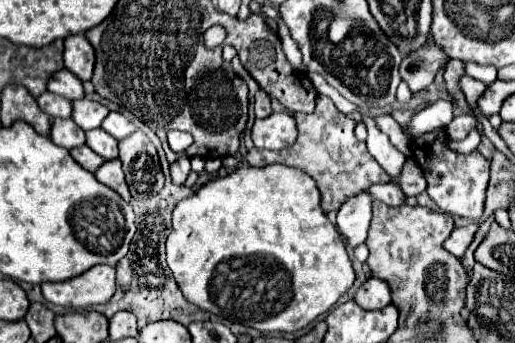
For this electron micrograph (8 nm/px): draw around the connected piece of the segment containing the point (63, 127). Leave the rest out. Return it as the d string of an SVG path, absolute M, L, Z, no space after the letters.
M53 119L51 139L53 139L53 143L57 143L65 149L73 149L73 147L81 147L85 143L85 133L81 131L81 127L77 127L73 123L73 119Z

